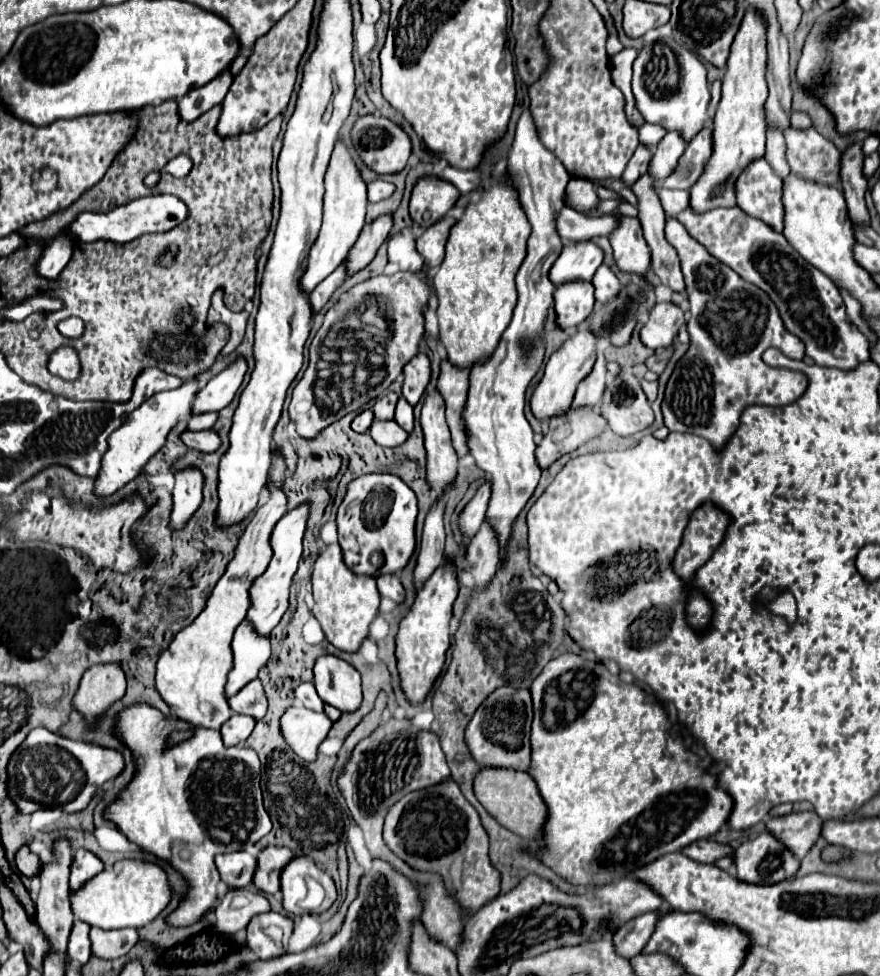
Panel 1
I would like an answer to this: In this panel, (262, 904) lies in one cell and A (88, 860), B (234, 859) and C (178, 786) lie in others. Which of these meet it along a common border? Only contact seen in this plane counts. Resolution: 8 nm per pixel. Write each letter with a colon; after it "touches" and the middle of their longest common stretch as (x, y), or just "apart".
A: apart
B: touches (238, 888)
C: touches (218, 899)

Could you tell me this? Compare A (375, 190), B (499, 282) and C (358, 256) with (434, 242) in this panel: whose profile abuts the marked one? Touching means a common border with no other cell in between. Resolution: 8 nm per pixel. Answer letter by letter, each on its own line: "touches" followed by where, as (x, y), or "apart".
A: apart
B: touches (446, 243)
C: apart

